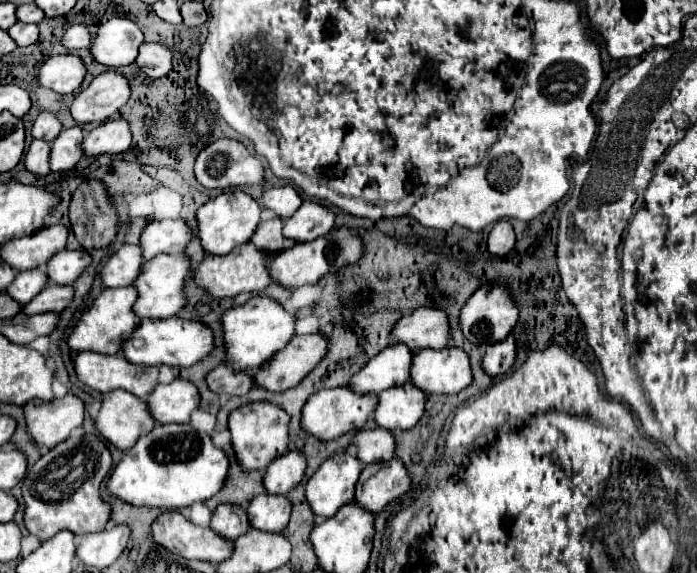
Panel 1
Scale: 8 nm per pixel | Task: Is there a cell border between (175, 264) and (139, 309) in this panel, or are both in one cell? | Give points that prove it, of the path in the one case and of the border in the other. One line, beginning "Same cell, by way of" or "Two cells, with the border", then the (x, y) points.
Same cell, by way of (160, 281)

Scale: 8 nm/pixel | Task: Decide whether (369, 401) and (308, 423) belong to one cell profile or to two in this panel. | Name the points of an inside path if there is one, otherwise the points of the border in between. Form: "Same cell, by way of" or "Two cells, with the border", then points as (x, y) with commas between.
Same cell, by way of (364, 413)

